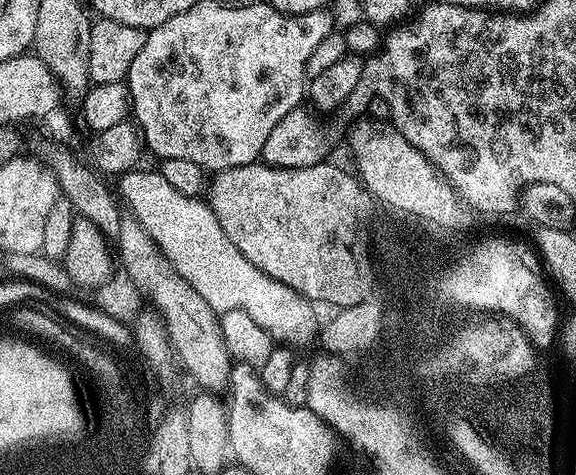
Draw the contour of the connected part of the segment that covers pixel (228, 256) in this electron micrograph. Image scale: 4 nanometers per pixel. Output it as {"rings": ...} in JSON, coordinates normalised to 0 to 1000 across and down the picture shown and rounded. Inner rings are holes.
{"rings":[[[243,358],[217,360],[207,371],[205,411],[214,434],[229,442],[224,444],[227,459],[259,486],[286,543],[337,613],[375,621],[375,629],[368,629],[368,638],[375,638],[370,657],[425,653],[474,709],[491,707],[493,693],[512,688],[528,663],[538,661],[543,644],[536,632],[490,600],[490,592],[476,592],[476,583],[455,575],[455,566],[434,558],[434,549],[413,533],[406,507],[385,491],[385,474],[378,474],[378,457],[372,457],[359,425],[309,406],[309,398],[299,396],[276,358]],[[354,562],[361,562],[361,596],[354,596]]]}

